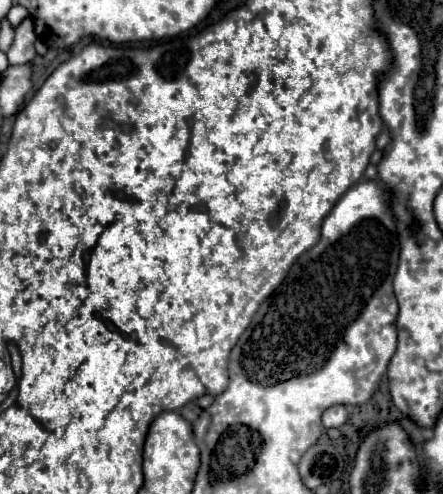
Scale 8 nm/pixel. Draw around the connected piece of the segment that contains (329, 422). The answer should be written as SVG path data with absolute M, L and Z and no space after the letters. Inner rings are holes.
M334 405L322 413L322 423L326 429L328 427L340 427L346 423L346 419L348 419L348 413L342 405Z

